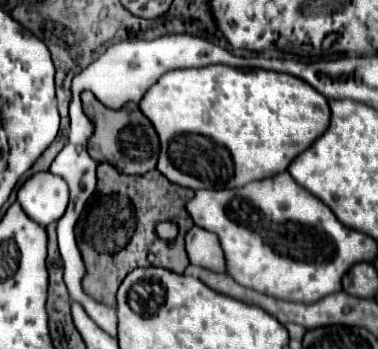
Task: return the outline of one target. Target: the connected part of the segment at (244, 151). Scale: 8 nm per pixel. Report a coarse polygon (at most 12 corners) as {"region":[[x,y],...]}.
{"region":[[171,70],[139,108],[191,190],[285,172],[329,100],[291,74]]}

